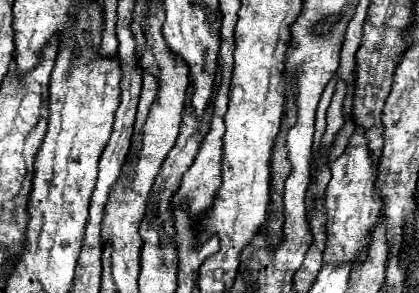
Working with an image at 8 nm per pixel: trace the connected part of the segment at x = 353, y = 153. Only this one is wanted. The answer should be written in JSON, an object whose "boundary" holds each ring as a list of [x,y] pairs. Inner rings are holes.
{"boundary":[[[356,125],[350,143],[344,153],[330,163],[332,179],[326,187],[326,215],[328,215],[328,241],[324,251],[324,263],[346,263],[356,257],[364,257],[364,245],[368,245],[368,233],[376,225],[382,199],[378,195],[378,171],[380,159],[372,161],[372,153],[368,153],[368,139],[364,137],[364,129]]]}

